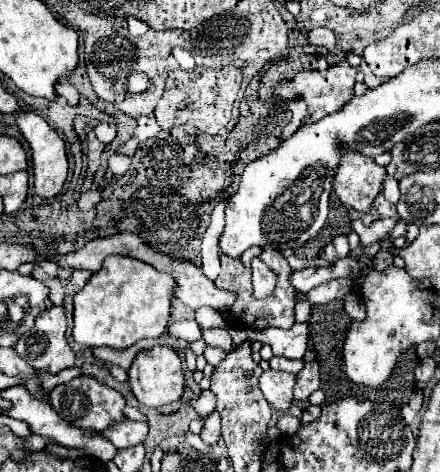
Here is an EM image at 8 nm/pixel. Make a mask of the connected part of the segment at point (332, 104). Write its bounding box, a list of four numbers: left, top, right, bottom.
[276,62,356,122]

